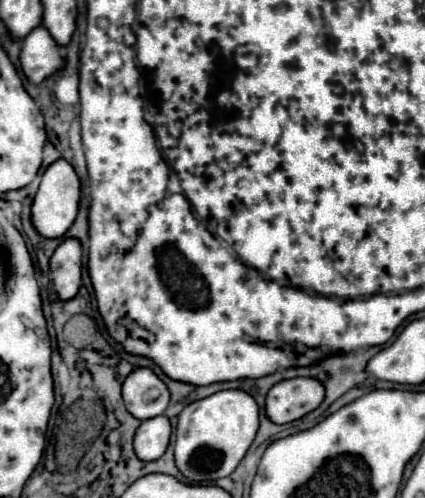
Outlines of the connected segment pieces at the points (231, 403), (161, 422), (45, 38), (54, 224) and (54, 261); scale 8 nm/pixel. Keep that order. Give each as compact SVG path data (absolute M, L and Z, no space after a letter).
M222 390L188 404L176 426L176 466L190 482L214 482L230 476L258 432L258 404L242 390Z
M156 416L156 420L144 420L134 436L134 452L142 462L158 460L170 442L170 420Z
M34 28L24 40L20 50L20 66L24 76L32 84L40 84L44 78L54 74L64 66L64 58L60 56L60 46L52 44L52 36L44 32L44 28Z
M56 160L42 174L42 182L32 202L32 226L44 238L62 238L78 214L80 180L66 160Z
M66 238L50 258L50 278L60 300L70 300L80 288L82 246L76 238Z

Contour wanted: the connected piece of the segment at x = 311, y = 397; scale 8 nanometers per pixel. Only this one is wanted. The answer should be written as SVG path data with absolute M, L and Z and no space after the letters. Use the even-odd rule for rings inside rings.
M314 378L282 380L266 394L266 416L274 424L286 424L316 410L324 400L324 386Z

